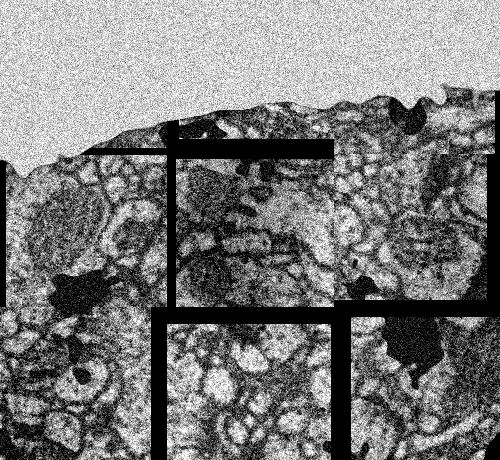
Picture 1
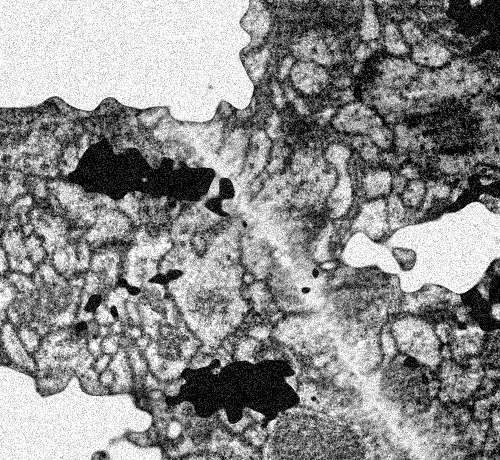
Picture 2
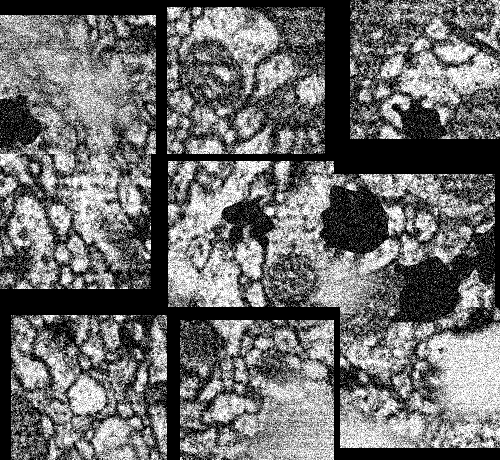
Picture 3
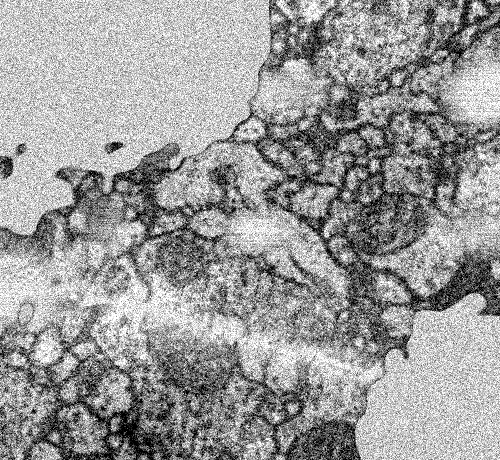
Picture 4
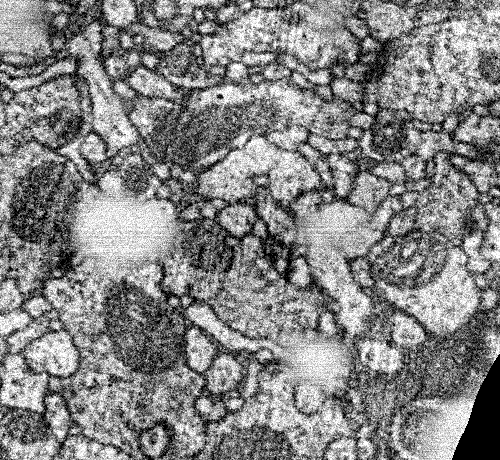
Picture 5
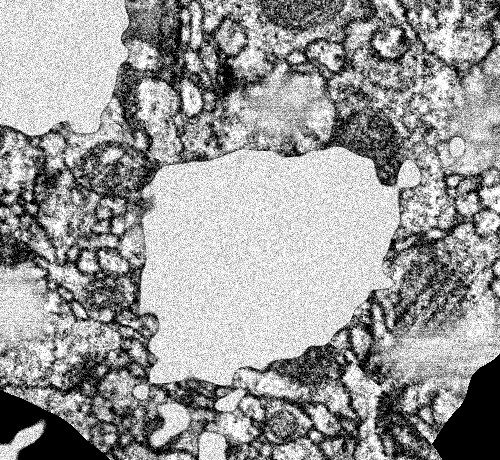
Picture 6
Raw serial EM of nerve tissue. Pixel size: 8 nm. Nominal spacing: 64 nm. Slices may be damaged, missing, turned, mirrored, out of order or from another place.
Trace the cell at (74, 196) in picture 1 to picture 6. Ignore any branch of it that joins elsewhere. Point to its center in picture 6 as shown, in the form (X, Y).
(436, 298)

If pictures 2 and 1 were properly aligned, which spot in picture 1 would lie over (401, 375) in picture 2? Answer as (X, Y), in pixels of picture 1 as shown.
(52, 358)

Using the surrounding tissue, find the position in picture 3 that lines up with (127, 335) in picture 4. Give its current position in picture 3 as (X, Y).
(384, 348)

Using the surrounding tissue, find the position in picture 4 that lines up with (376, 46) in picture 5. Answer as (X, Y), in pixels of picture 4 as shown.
(310, 22)

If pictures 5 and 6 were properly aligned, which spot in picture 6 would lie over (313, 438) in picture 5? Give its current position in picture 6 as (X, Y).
(236, 0)

